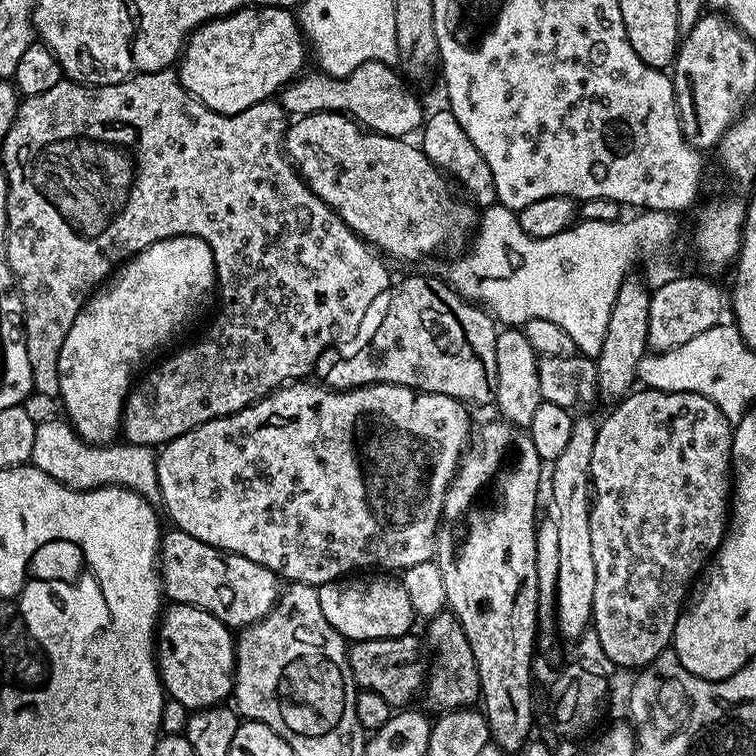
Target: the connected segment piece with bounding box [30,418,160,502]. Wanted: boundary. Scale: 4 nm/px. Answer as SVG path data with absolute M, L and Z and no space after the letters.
M67 419L40 420L34 434L31 467L50 474L60 484L85 492L91 488L128 488L142 498L153 502L160 500L156 452L146 446L127 442L109 443L107 446L90 444L77 434Z

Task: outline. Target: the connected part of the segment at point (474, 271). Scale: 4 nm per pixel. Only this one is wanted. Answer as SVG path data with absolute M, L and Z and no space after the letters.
M499 202L483 209L482 223L474 233L470 247L448 268L447 283L458 295L469 302L483 306L501 325L522 326L534 318L546 318L574 338L577 353L594 358L602 350L602 338L606 338L606 326L610 323L610 310L618 288L633 271L631 266L644 251L644 264L648 267L646 283L655 290L666 286L678 274L672 261L672 238L676 234L677 217L670 212L637 211L629 220L588 221L581 219L562 234L550 238L530 238L522 230L520 217L511 208Z

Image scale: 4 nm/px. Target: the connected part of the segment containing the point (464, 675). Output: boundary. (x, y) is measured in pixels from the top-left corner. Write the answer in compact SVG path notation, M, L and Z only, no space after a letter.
M445 610L443 612L440 612L437 614L437 616L431 617L427 621L428 624L428 642L426 638L426 644L427 647L429 648L436 648L436 657L433 658L432 662L430 660L430 663L427 665L426 668L426 679L423 683L422 687L422 697L424 696L424 700L426 703L429 704L430 707L433 708L433 713L439 714L441 712L448 712L451 710L451 708L466 708L472 705L475 705L477 701L480 700L480 679L478 678L478 670L476 669L476 659L474 658L474 654L470 650L470 642L466 638L466 634L462 630L462 626L460 625L459 622L457 622L455 616L452 615L451 611Z

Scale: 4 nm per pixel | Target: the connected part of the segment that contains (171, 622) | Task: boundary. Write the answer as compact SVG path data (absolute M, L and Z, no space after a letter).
M169 603L163 609L156 629L156 666L160 669L160 680L164 691L172 696L187 710L215 708L232 696L232 682L236 671L236 642L233 629L227 628L222 621L214 618L201 608L185 604Z

